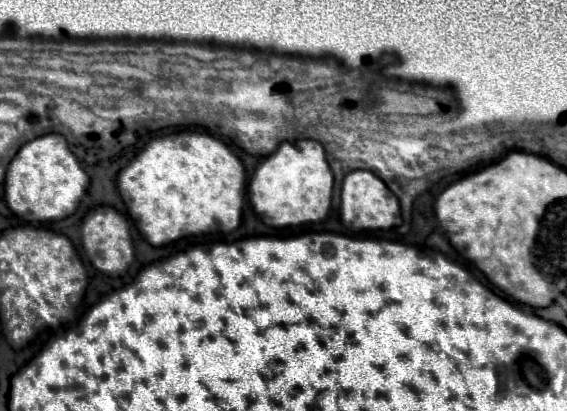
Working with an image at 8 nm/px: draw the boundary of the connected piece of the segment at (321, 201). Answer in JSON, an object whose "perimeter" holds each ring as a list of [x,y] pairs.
{"perimeter":[[[282,142],[280,148],[256,168],[248,186],[250,200],[260,220],[272,228],[320,222],[330,210],[332,180],[332,170],[326,162],[326,154],[320,142]]]}

